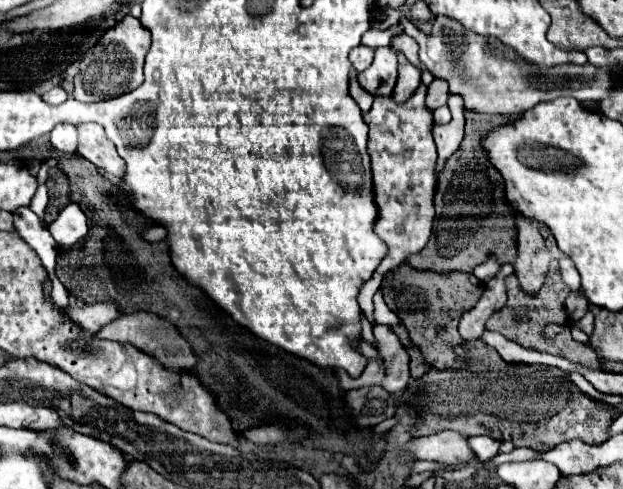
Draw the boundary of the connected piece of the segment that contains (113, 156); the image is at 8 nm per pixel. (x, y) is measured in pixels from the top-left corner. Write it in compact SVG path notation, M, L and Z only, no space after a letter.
M84 123L80 125L80 147L78 147L80 157L88 159L96 167L104 169L106 173L114 177L124 175L124 161L118 155L116 147L112 141L106 139L104 129L96 123Z

